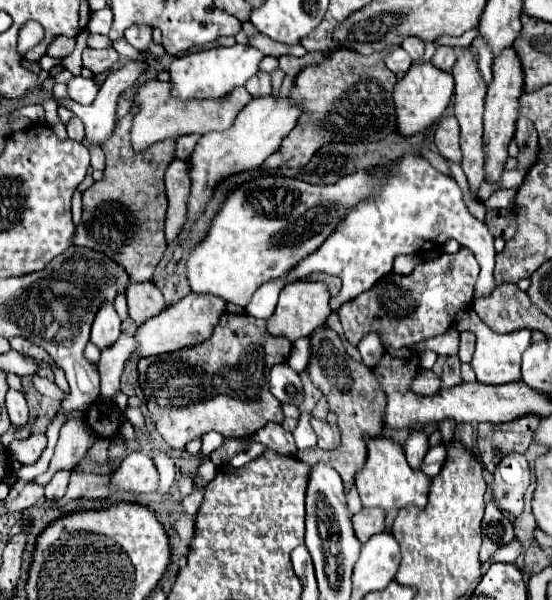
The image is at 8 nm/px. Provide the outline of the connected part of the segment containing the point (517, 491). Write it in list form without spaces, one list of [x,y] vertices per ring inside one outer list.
[[[507,454],[493,474],[493,498],[499,510],[513,516],[523,512],[523,494],[529,486],[529,464],[523,454]]]

